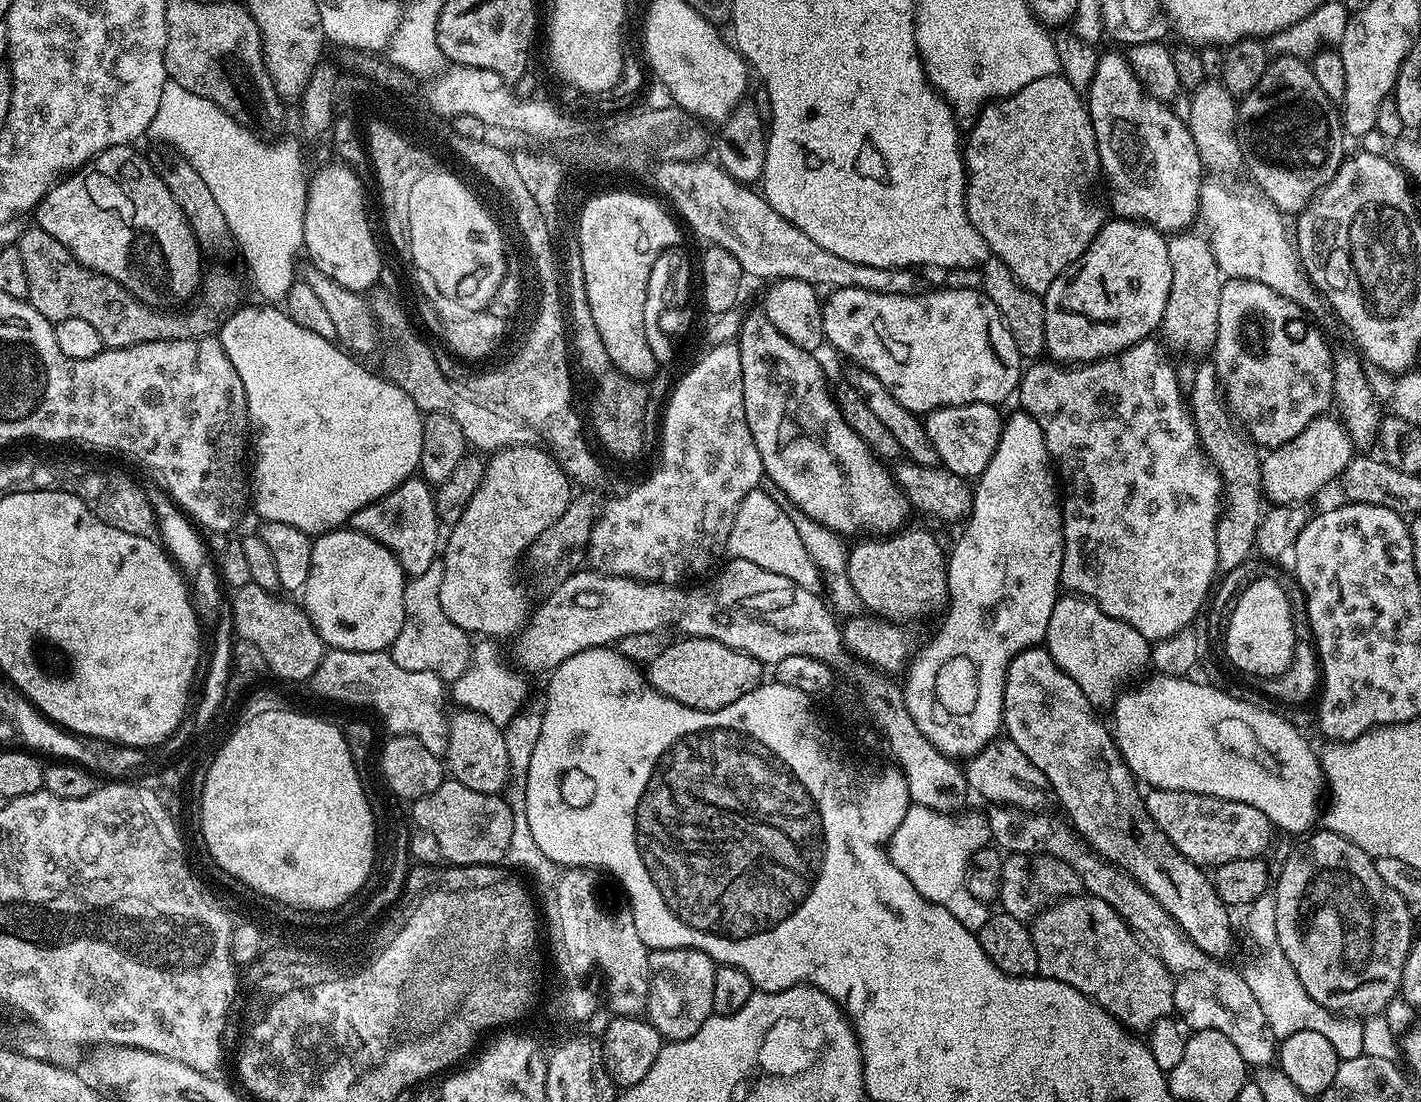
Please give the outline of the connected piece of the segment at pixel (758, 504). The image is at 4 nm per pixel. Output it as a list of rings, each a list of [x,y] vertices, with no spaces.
[[[759,490],[742,498],[742,506],[738,506],[738,514],[730,530],[726,552],[733,560],[754,562],[762,566],[762,570],[797,580],[803,588],[812,588],[818,580],[810,554],[802,546],[798,530],[794,530],[794,522],[786,518],[786,510],[782,510],[782,506],[778,506],[778,502],[770,498],[770,494]]]

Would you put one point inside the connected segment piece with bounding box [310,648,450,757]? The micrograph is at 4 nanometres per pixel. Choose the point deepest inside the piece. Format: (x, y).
(411, 703)

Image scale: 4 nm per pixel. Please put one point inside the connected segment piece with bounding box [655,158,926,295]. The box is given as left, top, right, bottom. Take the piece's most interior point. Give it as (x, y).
(731, 216)

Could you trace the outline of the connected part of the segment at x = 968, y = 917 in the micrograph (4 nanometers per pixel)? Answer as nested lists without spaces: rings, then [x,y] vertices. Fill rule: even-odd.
[[[912,804],[906,810],[906,818],[902,818],[898,830],[894,830],[892,839],[886,845],[888,857],[894,862],[894,866],[898,866],[898,870],[902,870],[902,874],[906,874],[906,878],[910,878],[914,890],[918,890],[922,898],[926,898],[931,904],[937,904],[950,910],[950,914],[954,914],[954,918],[958,918],[962,926],[978,930],[988,921],[990,908],[989,905],[983,904],[970,894],[970,890],[967,889],[967,878],[972,857],[979,848],[989,843],[988,822],[983,815],[964,816],[960,824],[955,824],[948,816],[951,815],[947,811]]]

